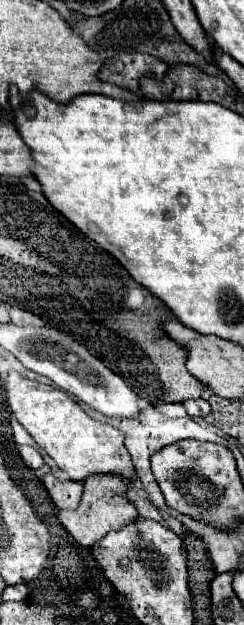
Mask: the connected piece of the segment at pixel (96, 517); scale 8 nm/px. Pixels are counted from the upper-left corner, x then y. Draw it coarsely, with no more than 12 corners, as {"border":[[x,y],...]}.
{"border":[[90,475],[58,521],[84,547],[136,521],[128,481]]}

